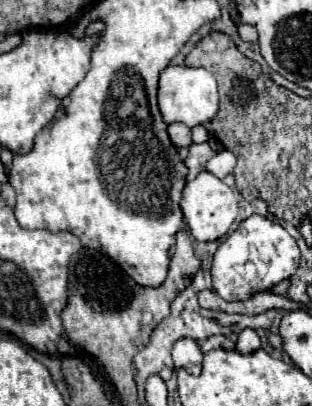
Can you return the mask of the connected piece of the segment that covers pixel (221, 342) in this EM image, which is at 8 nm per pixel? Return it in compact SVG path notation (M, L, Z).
M210 336L206 342L200 344L200 350L202 354L210 352L210 350L216 350L216 348L224 348L224 350L234 350L234 342L226 336Z

